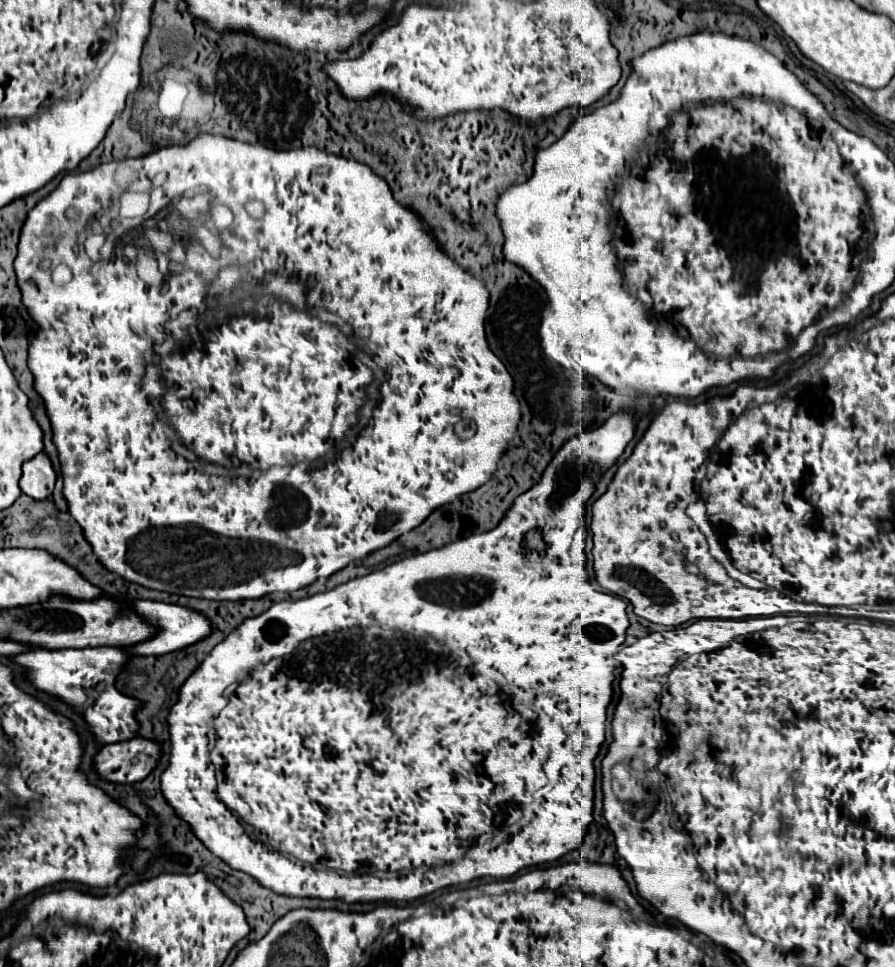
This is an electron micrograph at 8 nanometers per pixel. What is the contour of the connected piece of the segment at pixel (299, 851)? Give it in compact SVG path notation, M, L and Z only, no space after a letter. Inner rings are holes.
M560 447L560 449L558 449L558 451L556 451L556 455L554 455L554 457L552 457L552 461L550 461L550 463L548 463L548 467L546 467L546 469L544 469L544 473L542 473L542 479L540 479L540 481L538 481L538 483L536 483L536 485L534 485L534 487L532 487L532 489L530 489L530 491L526 491L526 493L522 493L522 495L520 495L520 497L516 497L516 501L514 501L514 505L512 505L512 507L510 507L510 509L508 509L508 513L506 513L506 517L504 517L504 519L502 519L502 521L500 521L500 525L498 525L498 527L496 527L496 529L492 529L492 531L486 531L486 533L478 533L478 535L470 535L470 537L464 537L464 539L458 539L458 541L454 541L454 543L450 543L450 545L444 545L444 547L440 547L440 549L432 549L432 551L426 551L426 553L418 553L418 555L412 555L412 557L406 557L406 559L402 559L402 561L396 561L396 563L392 563L392 565L388 565L388 567L384 567L384 569L380 569L380 571L374 571L374 573L370 573L370 575L364 575L364 577L356 577L356 579L352 579L352 581L348 581L348 583L344 583L344 585L338 585L338 587L334 587L334 589L330 589L330 591L324 591L324 593L316 593L316 595L310 595L310 597L304 597L304 599L296 599L296 601L280 601L280 603L276 603L276 605L272 605L272 607L270 607L270 609L268 609L268 611L264 611L264 613L262 613L262 615L258 615L258 617L252 617L252 619L246 619L246 621L244 621L244 623L242 623L242 625L240 625L240 627L238 627L238 629L236 629L236 631L232 631L232 635L228 635L228 639L224 639L224 643L220 643L220 645L218 645L218 647L216 647L216 649L214 649L214 651L212 651L212 653L210 653L210 655L208 655L208 657L206 657L206 659L204 659L204 661L202 661L202 665L200 665L200 667L198 667L198 669L196 669L196 671L194 671L194 673L192 673L192 675L190 675L190 677L188 677L188 681L186 681L186 683L184 683L184 687L182 687L182 689L180 689L180 697L178 697L178 703L176 703L176 705L174 705L174 707L172 707L172 709L170 709L170 715L168 715L168 725L170 725L170 739L172 739L172 753L170 753L170 765L168 765L168 769L166 769L166 771L164 771L164 773L162 773L162 783L160 783L160 785L162 785L162 793L164 793L164 797L166 797L166 801L168 801L168 803L170 803L170 805L172 805L172 807L174 807L174 809L176 809L176 813L178 813L178 815L180 815L180 817L182 817L182 819L184 819L184 821L186 821L186 823L190 823L190 827L192 827L192 831L194 831L194 833L196 833L196 837L198 837L198 839L200 839L200 841L202 841L202 843L204 843L204 845L206 845L206 847L208 847L208 849L210 849L210 851L212 851L212 853L214 853L214 855L216 855L216 857L220 857L220 859L222 859L222 861L224 861L224 863L228 863L228 865L232 865L232 867L234 867L234 869L240 869L240 871L244 871L244 873L250 873L250 875L252 875L252 877L254 877L254 879L256 879L256 881L258 881L258 883L260 883L260 885L264 885L264 887L268 887L268 889L272 889L272 891L276 891L276 893L280 893L280 895L298 895L298 897L320 897L320 899L344 899L344 901L348 901L348 903L354 903L354 901L362 901L362 903L364 903L364 901L380 901L380 899L382 899L382 901L410 901L410 899L418 899L418 897L424 897L424 895L430 895L430 893L434 893L434 891L436 891L436 889L442 889L442 887L450 887L450 885L458 885L458 883L468 883L468 881L472 881L472 879L478 879L478 877L492 877L492 879L508 879L508 877L512 877L512 875L514 875L514 873L518 873L518 871L520 871L520 869L524 869L524 867L532 867L532 865L540 865L540 863L546 863L546 861L556 861L556 859L558 859L558 857L562 857L562 855L564 855L564 853L568 853L568 851L572 851L572 849L578 849L578 847L580 847L580 845L582 845L582 837L584 837L584 835L586 835L586 829L588 829L588 825L590 825L590 823L592 823L592 807L594 807L594 765L592 765L592 761L594 761L594 757L596 757L596 753L598 753L598 751L600 751L600 745L602 745L602 743L604 743L604 733L606 733L606 709L608 709L608 705L610 705L610 701L612 701L612 681L614 681L614 673L612 673L612 671L614 671L614 655L616 655L616 653L618 653L618 651L620 651L620 645L622 645L622 643L624 643L624 637L626 637L626 629L628 629L628 625L630 625L630 623L628 623L628 617L626 617L626 601L624 601L624 599L620 599L620 597L616 597L616 595L610 595L610 593L604 593L604 591L598 591L598 589L596 589L596 587L594 587L594 583L590 583L590 577L588 577L588 573L586 573L586 559L584 559L584 555L582 555L582 559L578 559L578 557L576 557L576 561L574 561L574 555L572 555L572 559L570 559L570 547L572 547L572 545L574 545L574 535L576 535L576 531L578 531L578 529L580 529L580 525L582 525L582 521L580 521L580 519L582 519L582 513L584 513L584 505L586 505L586 503L582 503L582 501L584 501L584 495L592 495L592 493L594 493L594 479L596 479L596 477L598 477L598 475L596 475L596 471L594 471L594 467L590 467L590 465L586 465L586 467L584 467L584 475L582 475L582 479L580 479L580 467L576 467L576 463L574 463L574 461L570 461L570 459L568 459L568 461L566 461L566 459L568 459L568 457L564 457L564 447ZM438 579L466 579L466 581L470 581L470 583L474 583L474 585L482 585L482 587L484 587L484 595L482 595L482 589L480 589L480 593L476 593L476 597L478 597L478 599L476 599L476 601L472 601L472 603L466 603L466 605L444 605L444 603L436 603L436 601L432 601L432 599L426 599L426 597L424 597L424 595L422 595L422 585L424 585L424 583L428 583L428 581L438 581ZM240 679L244 679L244 681L242 681L242 683L240 683L240 685L238 685L238 689L236 689L236 693L234 693L234 695L232 695L232 697L230 697L230 703L228 703L228 697L222 697L222 695L224 695L224 691L226 691L226 687L228 687L228 685L232 685L232 683L238 683L238 681L240 681ZM214 717L216 717L216 723L218 723L218 729L216 729L216 731L218 731L218 755L222 755L222 759L224 759L224 761L218 761L218 765L216 765L216 767L218 767L218 769L214 769L214 765L212 765L212 761L210 761L210 751L208 751L208 731L210 731L210 729L214 729L214 723L212 723L212 719L214 719ZM568 749L569 749L569 750L570 750L570 755L574 755L574 757L573 757L573 760L572 760L572 761L571 761L571 762L570 762L570 764L569 764L569 765L568 765ZM530 801L532 801L532 803L538 803L538 804L539 804L539 805L538 805L538 817L536 817L536 819L532 819L532 821L530 821L530 823L528 823L528 825L526 825L526 829L520 829L520 831L518 831L518 833L512 833L512 835L508 835L508 839L506 839L506 843L502 843L502 845L500 845L500 847L496 847L496 849L484 849L484 847L480 847L480 845L484 845L484 843L486 843L486 841L488 841L488 839L490 839L490 837L492 837L492 835L494 835L494 829L496 829L496 827L498 827L498 823L496 823L496 817L498 817L498 813L500 813L500 805L502 805L502 803L510 803L510 805L520 805L520 807L522 807L522 805L526 805L526 803L530 803ZM246 823L248 823L248 825L250 825L250 827L252 827L252 829L254 829L254 835L256 835L256 839L254 839L254 837L252 837L252 835L250 835L250 833L248 833L248 825L246 825ZM276 851L280 851L280 853L284 853L284 855L286 855L286 857L296 857L296 859L298 859L298 861L304 861L304 863L306 863L306 865L302 865L302 863L298 863L298 861L290 861L290 859L286 859L286 857L284 857L284 855L280 855L280 853L276 853ZM364 869L366 869L366 871L370 871L370 869L374 869L374 871L392 871L392 873L394 873L394 875L392 875L392 877L388 877L388 879L386 879L386 877L378 877L378 875L374 875L374 874L370 874L370 873L368 873L368 874L367 874L367 873L364 873Z

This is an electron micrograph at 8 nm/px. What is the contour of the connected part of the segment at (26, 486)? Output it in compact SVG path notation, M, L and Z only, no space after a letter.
M44 451L24 463L24 475L20 479L20 487L22 493L26 493L28 497L36 501L50 497L54 491L54 483L56 483L56 473L50 457Z

